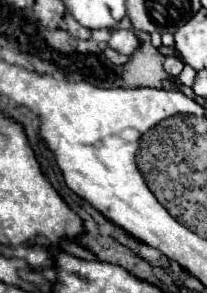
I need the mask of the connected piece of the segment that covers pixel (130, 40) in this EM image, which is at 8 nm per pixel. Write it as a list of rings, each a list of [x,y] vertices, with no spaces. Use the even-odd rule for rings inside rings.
[[[115,29],[111,33],[109,47],[119,51],[119,53],[123,53],[123,55],[131,55],[137,49],[137,45],[139,45],[139,41],[137,41],[133,31],[119,31],[119,29]]]

